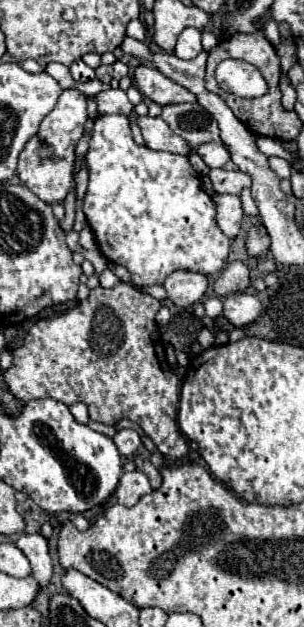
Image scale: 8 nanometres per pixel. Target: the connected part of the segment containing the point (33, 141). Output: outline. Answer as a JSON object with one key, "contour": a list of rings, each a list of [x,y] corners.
{"contour":[[[64,90],[58,98],[56,108],[42,120],[38,134],[34,134],[18,158],[18,178],[44,202],[62,202],[68,192],[76,188],[74,166],[76,166],[76,142],[84,132],[86,116],[86,96],[76,90]]]}

